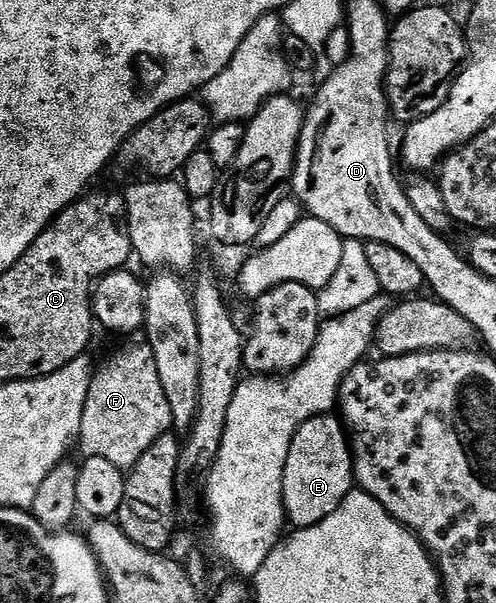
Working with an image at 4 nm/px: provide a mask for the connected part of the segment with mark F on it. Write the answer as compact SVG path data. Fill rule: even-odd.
M141 343L114 354L101 369L99 366L93 372L78 447L85 458L108 459L119 469L130 471L174 424L152 346Z

